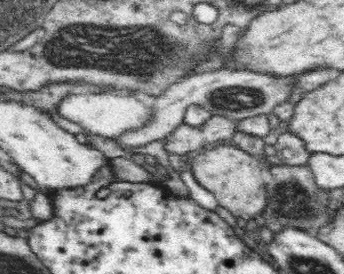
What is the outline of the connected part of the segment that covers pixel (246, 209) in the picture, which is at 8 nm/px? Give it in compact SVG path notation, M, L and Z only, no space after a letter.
M224 143L215 149L201 151L201 154L194 157L191 162L191 170L197 182L215 196L219 206L229 209L235 218L251 220L266 208L268 203L267 176L262 170L260 161L253 155L241 151L233 144Z

